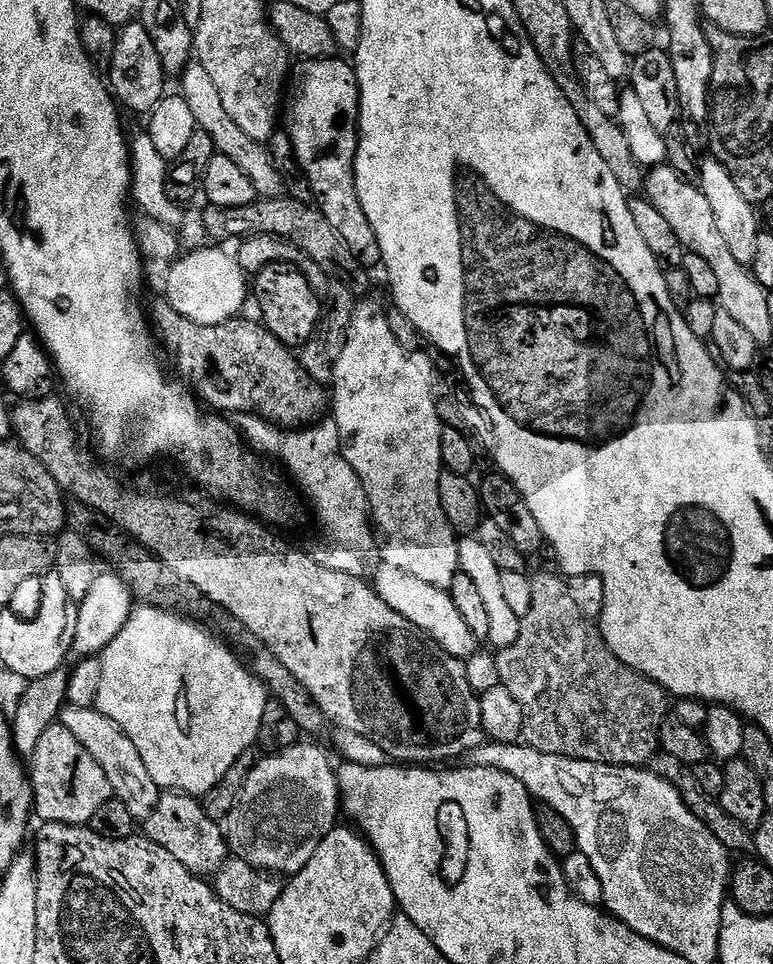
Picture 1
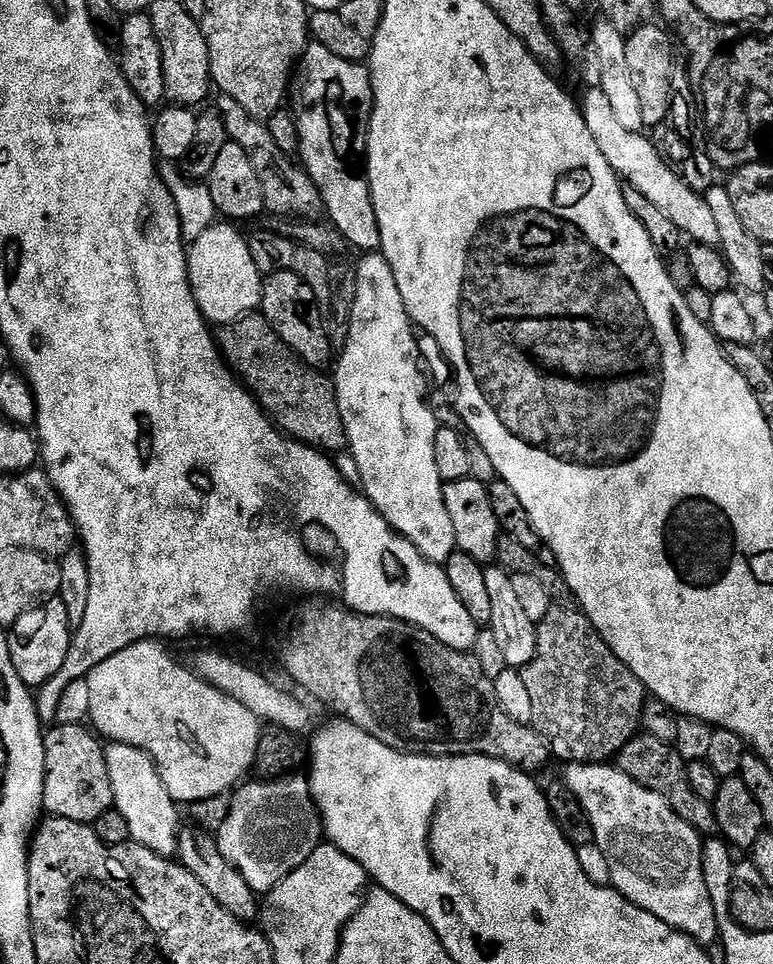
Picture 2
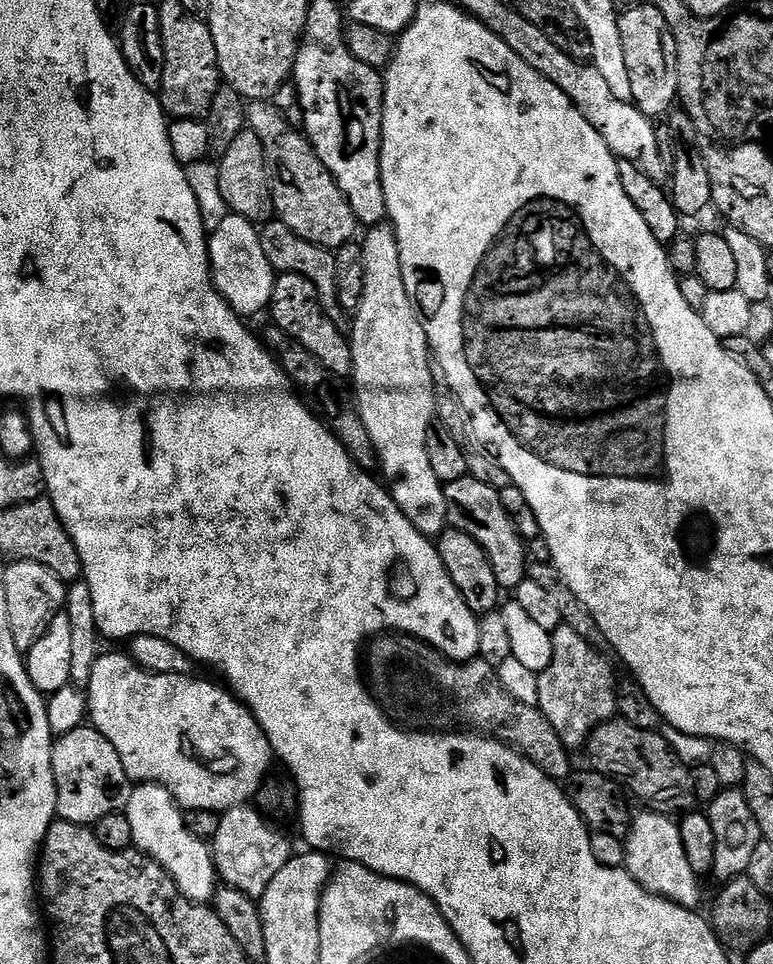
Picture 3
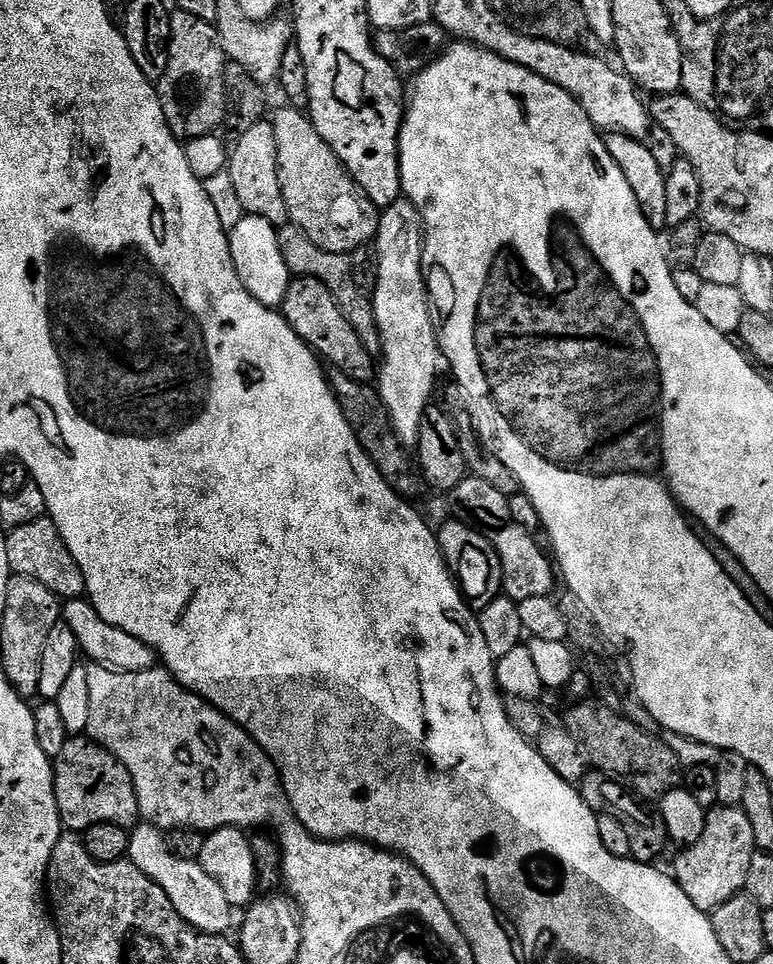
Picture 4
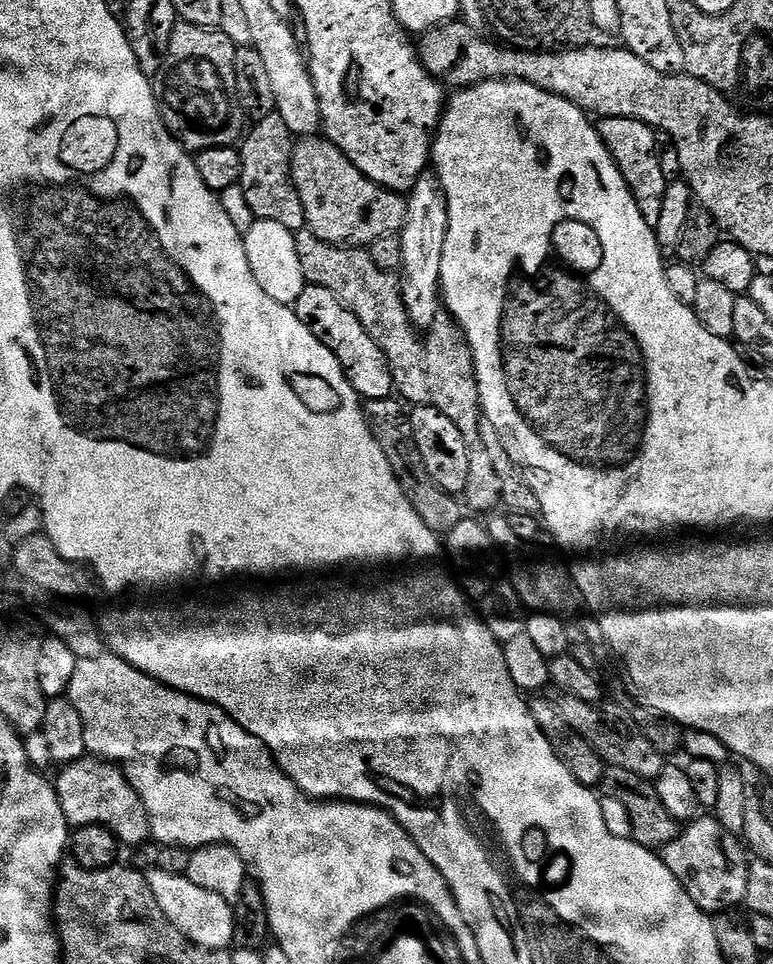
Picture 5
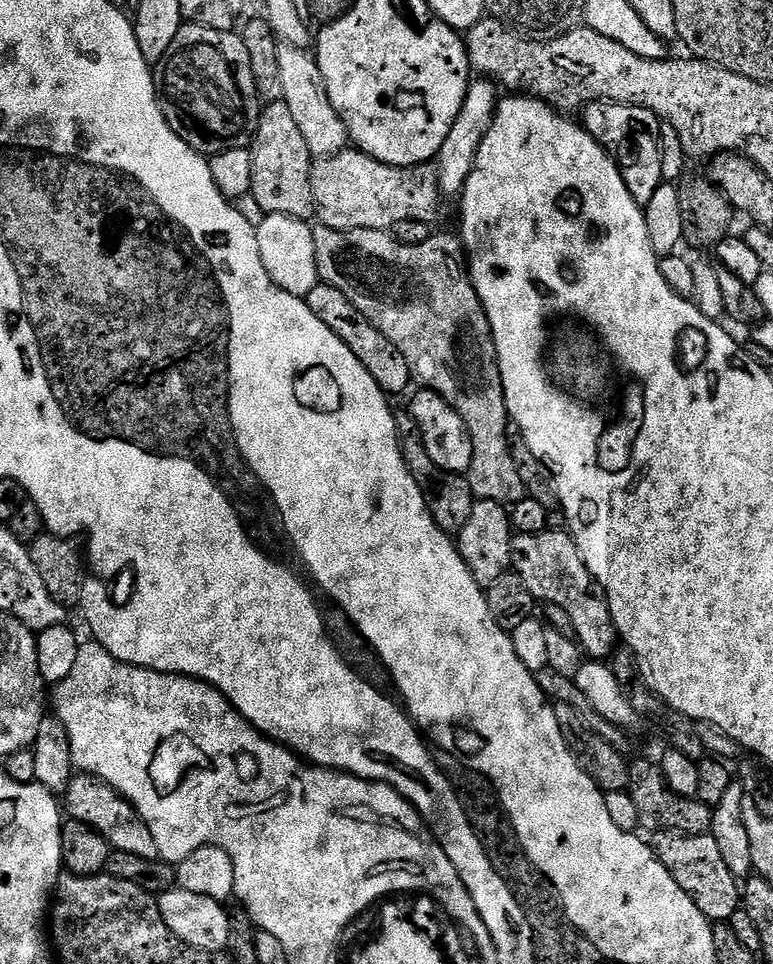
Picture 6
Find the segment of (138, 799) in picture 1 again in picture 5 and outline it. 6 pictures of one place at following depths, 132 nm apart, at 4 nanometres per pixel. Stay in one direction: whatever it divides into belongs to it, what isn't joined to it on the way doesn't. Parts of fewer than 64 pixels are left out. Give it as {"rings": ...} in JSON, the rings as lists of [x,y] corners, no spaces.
{"rings":[[[156,868],[147,873],[150,890],[154,890],[154,902],[162,906],[162,914],[190,942],[203,948],[229,947],[236,938],[236,913],[233,905],[226,903],[218,894],[210,894],[210,890],[202,890],[202,886],[194,886],[187,875],[176,872],[163,872]]]}

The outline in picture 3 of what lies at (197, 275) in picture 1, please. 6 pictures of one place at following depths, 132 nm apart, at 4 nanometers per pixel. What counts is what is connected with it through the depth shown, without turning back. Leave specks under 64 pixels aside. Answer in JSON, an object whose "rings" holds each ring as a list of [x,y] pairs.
{"rings":[[[230,214],[211,232],[208,238],[208,260],[212,263],[212,284],[220,291],[220,296],[241,317],[249,318],[255,312],[260,312],[272,303],[272,291],[276,285],[277,273],[273,272],[270,262],[266,262],[266,253],[262,250],[262,242],[257,225],[253,221]]]}

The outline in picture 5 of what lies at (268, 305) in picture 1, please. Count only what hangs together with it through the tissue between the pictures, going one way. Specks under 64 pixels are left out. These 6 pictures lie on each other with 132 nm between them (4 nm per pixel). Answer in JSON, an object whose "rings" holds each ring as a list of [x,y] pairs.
{"rings":[[[305,283],[302,294],[298,294],[294,310],[306,326],[306,330],[310,330],[310,334],[314,334],[314,338],[318,338],[318,342],[322,342],[322,346],[326,346],[326,350],[330,350],[334,358],[338,358],[350,386],[354,386],[359,396],[375,398],[393,395],[394,385],[386,354],[382,354],[378,342],[374,342],[374,338],[366,334],[366,326],[358,322],[356,315],[346,310],[346,306],[342,306],[334,290],[326,290],[326,286]]]}

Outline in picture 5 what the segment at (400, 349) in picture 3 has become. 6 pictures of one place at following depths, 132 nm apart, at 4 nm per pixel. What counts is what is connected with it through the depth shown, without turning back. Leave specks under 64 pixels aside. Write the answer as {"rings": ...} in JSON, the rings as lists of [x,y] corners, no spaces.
{"rings":[[[425,174],[418,178],[407,197],[408,213],[404,227],[398,235],[402,246],[400,268],[402,275],[402,295],[409,318],[417,325],[427,326],[436,319],[441,309],[440,267],[442,266],[442,246],[446,246],[448,229],[448,197],[445,196],[440,181],[435,175]]]}

